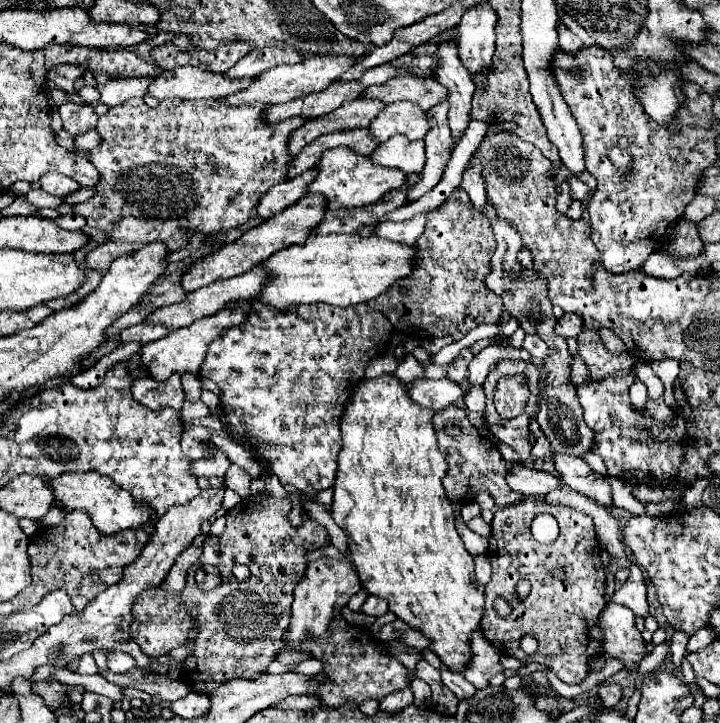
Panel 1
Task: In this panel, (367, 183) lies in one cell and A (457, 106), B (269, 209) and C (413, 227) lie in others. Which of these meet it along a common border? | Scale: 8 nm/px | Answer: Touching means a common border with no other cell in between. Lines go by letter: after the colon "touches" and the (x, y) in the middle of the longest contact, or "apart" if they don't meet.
A: apart
B: touches (314, 179)
C: apart

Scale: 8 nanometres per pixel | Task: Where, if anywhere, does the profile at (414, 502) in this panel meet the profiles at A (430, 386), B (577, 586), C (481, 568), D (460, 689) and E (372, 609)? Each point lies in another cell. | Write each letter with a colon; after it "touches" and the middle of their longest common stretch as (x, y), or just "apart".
A: touches (417, 403)
B: touches (484, 607)
C: touches (474, 574)
D: touches (452, 672)
E: touches (381, 598)

